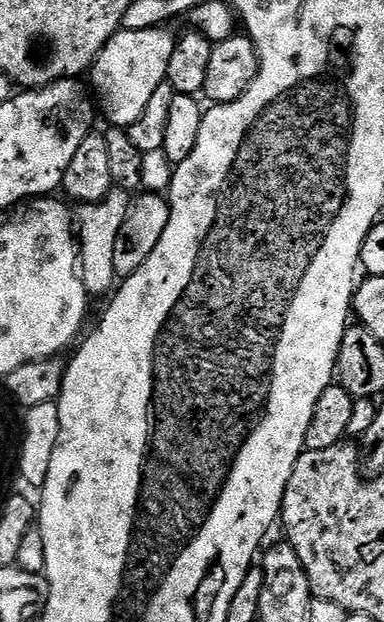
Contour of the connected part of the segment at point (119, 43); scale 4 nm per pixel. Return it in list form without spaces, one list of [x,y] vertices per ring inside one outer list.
[[[163,27],[145,30],[122,29],[113,35],[91,68],[91,85],[95,99],[110,126],[127,129],[143,115],[152,94],[168,78],[176,40],[176,36],[172,36]]]

